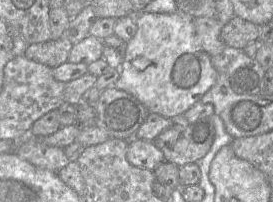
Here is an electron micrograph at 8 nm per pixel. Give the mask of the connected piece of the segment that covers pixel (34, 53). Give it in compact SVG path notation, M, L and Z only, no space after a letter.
M59 38L40 43L29 44L24 56L34 62L56 68L68 62L73 44L66 38Z

